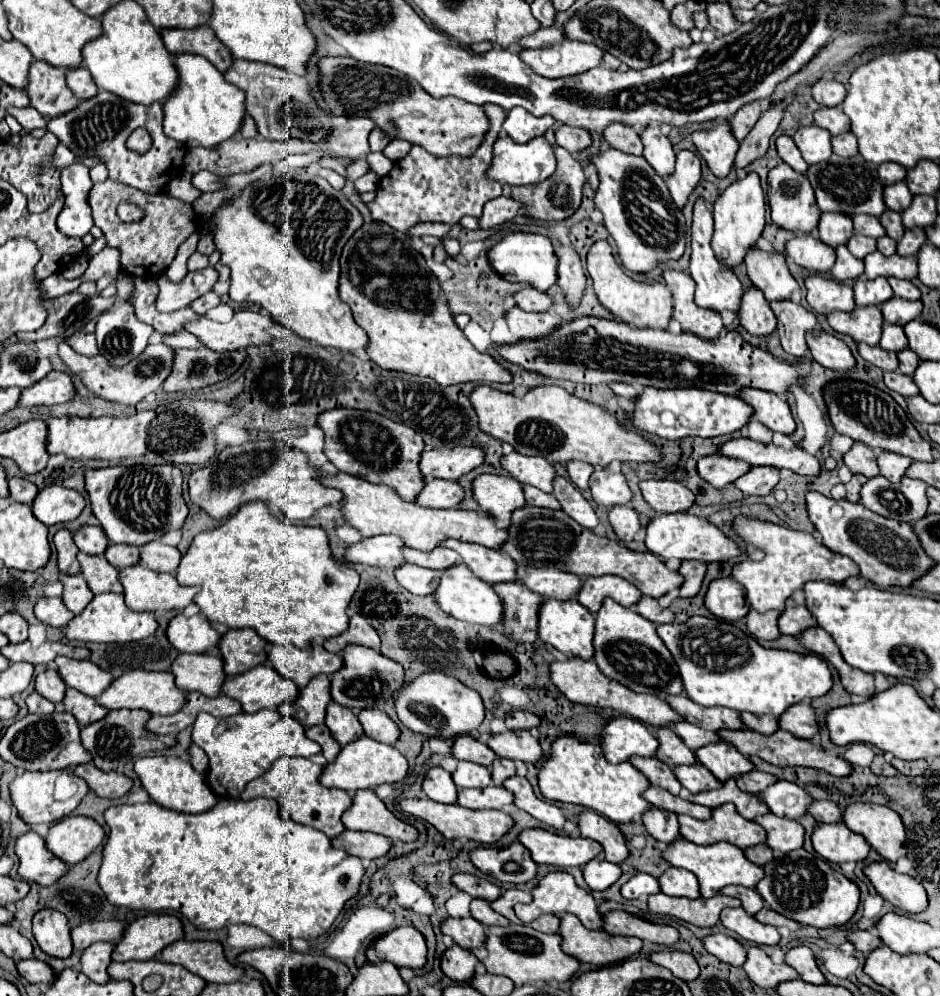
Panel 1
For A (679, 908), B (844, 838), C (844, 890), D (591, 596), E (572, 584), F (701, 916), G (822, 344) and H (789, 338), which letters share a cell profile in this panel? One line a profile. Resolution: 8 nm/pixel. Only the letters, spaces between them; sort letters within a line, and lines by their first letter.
A F
B
C
D
E
G
H

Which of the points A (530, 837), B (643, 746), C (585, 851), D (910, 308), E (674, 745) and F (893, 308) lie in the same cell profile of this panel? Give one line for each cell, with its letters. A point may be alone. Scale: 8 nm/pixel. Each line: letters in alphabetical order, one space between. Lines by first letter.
A C
B
D F
E

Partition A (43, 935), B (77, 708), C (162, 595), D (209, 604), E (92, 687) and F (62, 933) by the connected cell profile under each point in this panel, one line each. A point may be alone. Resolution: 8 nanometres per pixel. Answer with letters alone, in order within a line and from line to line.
A F
B
C
D
E

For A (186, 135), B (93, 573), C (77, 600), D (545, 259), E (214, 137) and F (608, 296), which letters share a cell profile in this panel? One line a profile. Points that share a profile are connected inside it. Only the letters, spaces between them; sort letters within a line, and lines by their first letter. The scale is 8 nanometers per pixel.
A E
B
C
D
F

